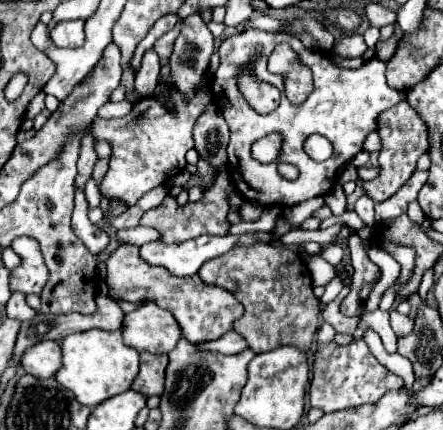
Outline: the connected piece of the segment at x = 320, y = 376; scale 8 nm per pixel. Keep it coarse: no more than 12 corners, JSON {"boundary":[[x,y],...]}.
{"boundary":[[363,339],[317,349],[309,399],[331,413],[375,403],[403,379]]}

